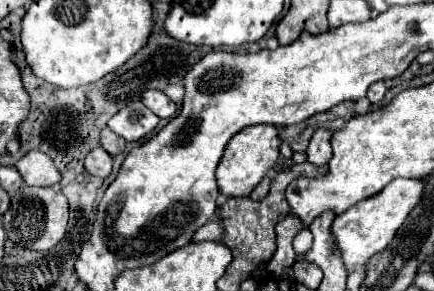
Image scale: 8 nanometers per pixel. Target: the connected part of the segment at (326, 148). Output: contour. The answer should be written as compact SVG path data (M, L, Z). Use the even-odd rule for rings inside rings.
M319 128L313 134L313 138L309 142L309 148L307 148L307 158L309 158L311 164L315 164L315 166L329 164L327 162L331 158L331 142L329 140L331 140L331 132L329 130Z

